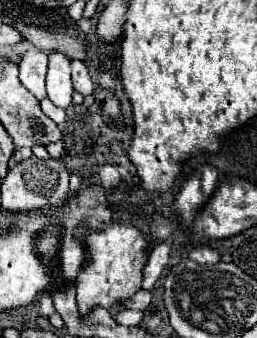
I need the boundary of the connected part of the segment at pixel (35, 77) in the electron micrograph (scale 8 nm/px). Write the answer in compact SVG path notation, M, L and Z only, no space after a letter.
M30 49L22 55L20 81L32 95L36 95L38 101L42 101L46 97L46 89L44 89L46 71L48 71L48 53L46 51Z

